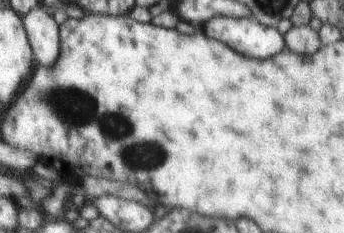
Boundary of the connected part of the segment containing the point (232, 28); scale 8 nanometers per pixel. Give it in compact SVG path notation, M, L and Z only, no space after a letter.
M254 16L233 18L214 17L201 29L208 37L232 45L238 53L256 59L276 57L286 49L286 37L279 29L260 23Z

